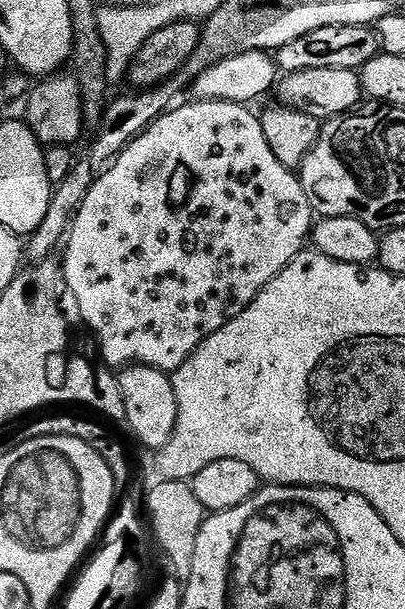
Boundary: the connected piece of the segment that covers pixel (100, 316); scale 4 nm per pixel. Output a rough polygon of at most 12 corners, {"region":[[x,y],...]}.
{"region":[[242,103],[96,178],[61,255],[112,369],[174,373],[309,243]]}

